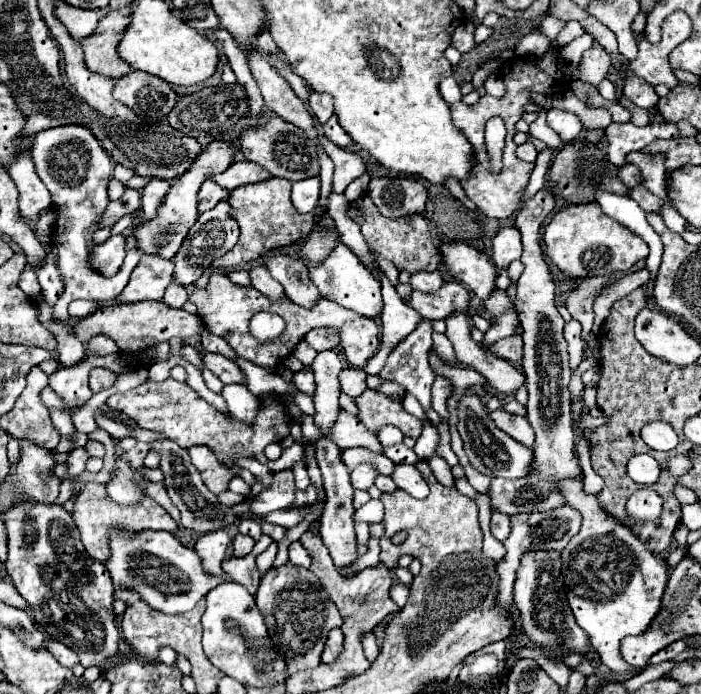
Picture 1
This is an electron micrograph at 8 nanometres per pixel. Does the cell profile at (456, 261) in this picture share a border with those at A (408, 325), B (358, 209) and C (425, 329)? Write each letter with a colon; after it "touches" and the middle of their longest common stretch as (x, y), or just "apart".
A: apart
B: touches (440, 255)
C: apart

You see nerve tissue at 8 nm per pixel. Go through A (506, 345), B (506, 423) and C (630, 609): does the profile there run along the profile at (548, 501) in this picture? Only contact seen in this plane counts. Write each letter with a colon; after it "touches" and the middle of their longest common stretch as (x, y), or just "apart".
A: touches (523, 350)
B: touches (532, 429)
C: touches (560, 490)

